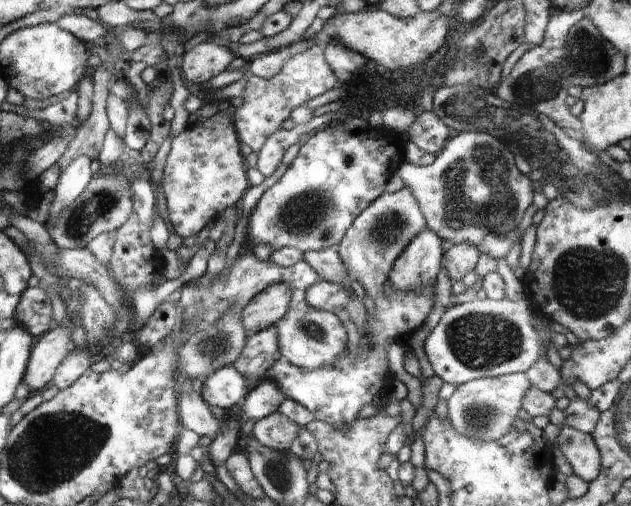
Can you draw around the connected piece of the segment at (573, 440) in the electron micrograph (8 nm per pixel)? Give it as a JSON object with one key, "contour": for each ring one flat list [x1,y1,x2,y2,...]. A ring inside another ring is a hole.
{"contour":[[566,425,560,428,555,441,577,476,583,477,588,483,598,477,600,452,592,435]]}

